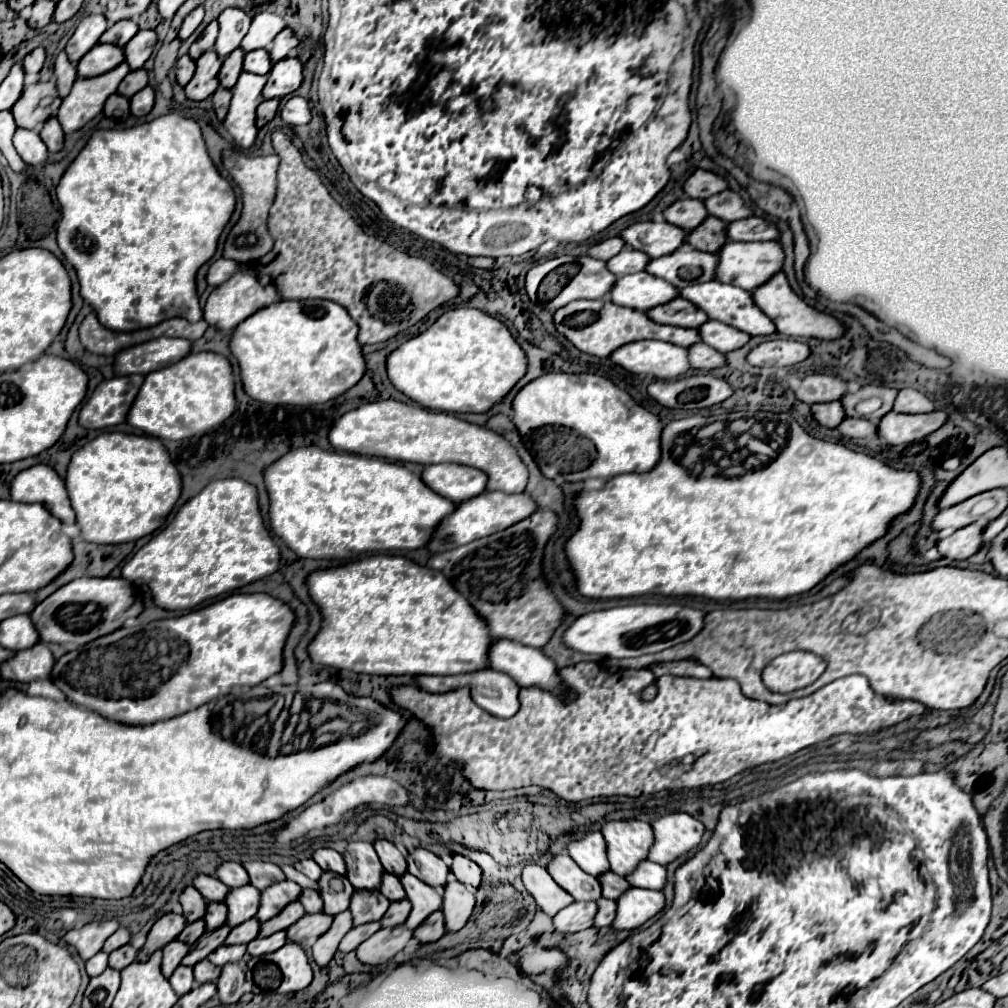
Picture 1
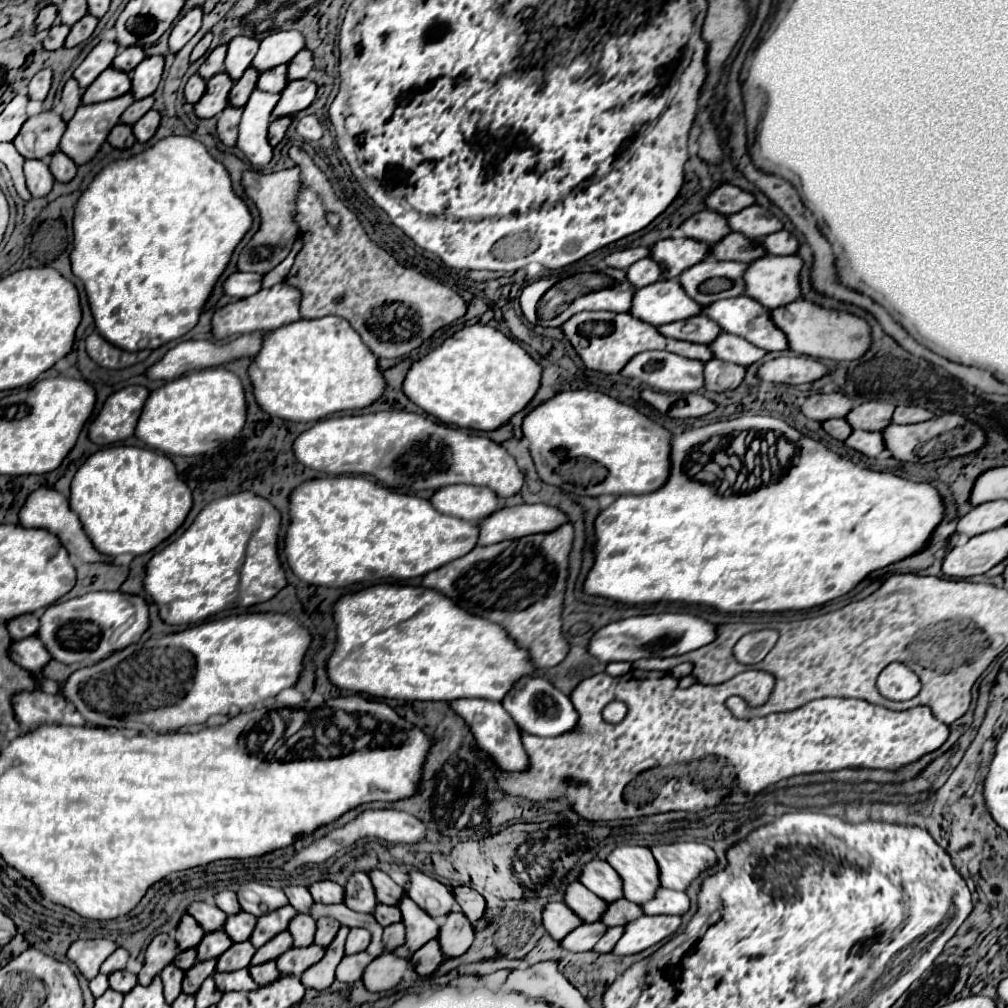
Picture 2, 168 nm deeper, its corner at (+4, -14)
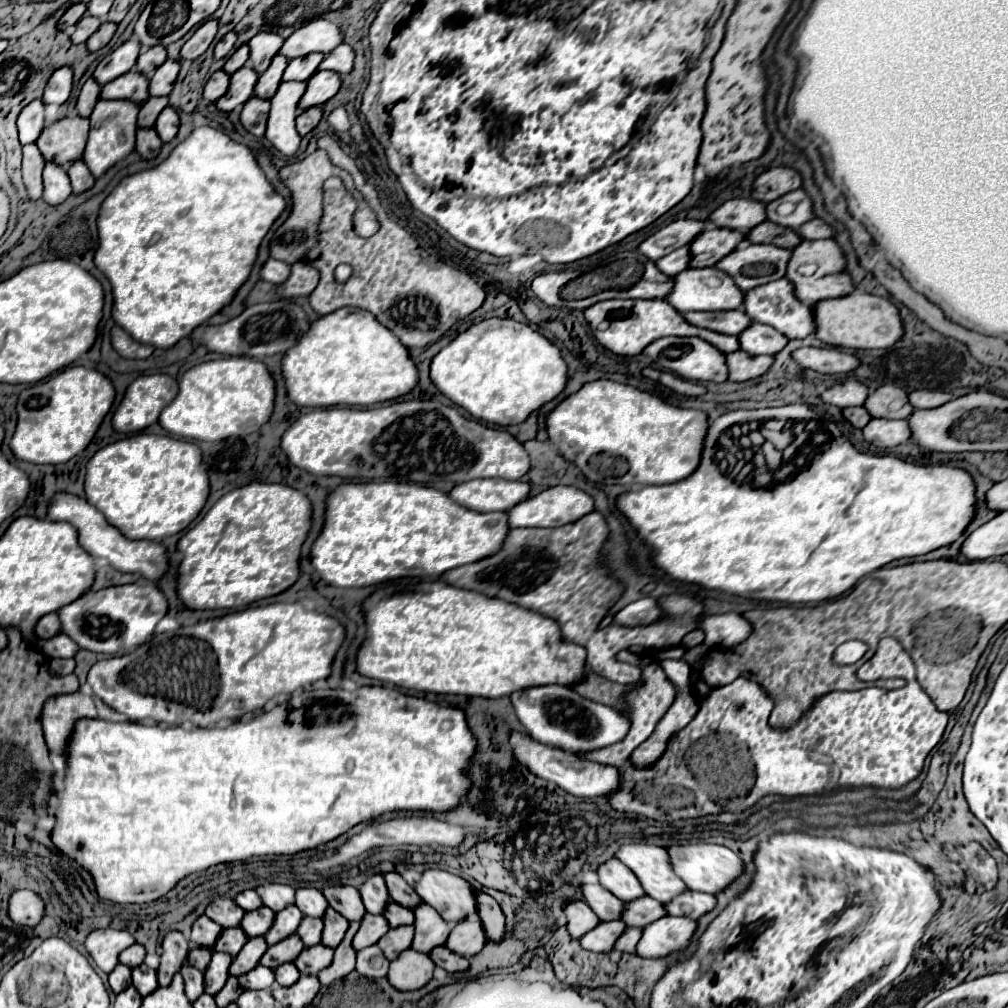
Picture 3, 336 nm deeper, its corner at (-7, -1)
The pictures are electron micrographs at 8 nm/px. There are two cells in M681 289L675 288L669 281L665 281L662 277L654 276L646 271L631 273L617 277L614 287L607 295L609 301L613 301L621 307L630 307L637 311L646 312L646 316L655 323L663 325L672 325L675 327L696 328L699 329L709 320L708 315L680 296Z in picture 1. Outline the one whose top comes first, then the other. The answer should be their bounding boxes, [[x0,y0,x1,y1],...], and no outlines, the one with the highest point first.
[[607,271,681,312],[646,296,709,329]]

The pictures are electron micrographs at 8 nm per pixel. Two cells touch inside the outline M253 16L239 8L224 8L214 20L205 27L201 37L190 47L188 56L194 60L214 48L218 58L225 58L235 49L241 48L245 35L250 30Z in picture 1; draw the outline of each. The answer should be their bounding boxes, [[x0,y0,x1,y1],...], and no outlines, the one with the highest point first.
[[214,8,253,58],[188,20,219,62]]

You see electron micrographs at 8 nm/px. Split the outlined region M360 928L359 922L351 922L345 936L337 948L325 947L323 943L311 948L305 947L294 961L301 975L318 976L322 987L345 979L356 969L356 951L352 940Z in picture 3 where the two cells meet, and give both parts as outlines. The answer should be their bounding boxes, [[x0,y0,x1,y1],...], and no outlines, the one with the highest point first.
[[318,922,359,988],[294,943,334,976]]

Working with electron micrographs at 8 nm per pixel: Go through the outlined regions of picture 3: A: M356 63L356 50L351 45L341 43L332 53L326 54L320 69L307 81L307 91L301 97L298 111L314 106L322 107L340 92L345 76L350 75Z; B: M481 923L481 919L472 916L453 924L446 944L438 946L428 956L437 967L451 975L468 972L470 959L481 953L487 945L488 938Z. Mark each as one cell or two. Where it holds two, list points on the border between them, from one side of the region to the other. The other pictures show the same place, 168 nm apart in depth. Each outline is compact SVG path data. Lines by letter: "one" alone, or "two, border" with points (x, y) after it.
A: two, border (319, 69), (331, 69), (343, 76)
B: two, border (444, 946), (446, 945), (455, 953), (469, 959)

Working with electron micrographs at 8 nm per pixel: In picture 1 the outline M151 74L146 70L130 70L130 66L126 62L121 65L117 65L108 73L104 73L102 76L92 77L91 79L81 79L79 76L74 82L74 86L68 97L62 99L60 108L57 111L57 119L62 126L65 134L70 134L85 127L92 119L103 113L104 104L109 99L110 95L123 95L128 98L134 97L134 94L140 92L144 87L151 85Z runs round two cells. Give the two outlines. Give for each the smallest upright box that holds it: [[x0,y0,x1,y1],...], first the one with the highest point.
[[57,62,130,134],[117,68,151,100]]

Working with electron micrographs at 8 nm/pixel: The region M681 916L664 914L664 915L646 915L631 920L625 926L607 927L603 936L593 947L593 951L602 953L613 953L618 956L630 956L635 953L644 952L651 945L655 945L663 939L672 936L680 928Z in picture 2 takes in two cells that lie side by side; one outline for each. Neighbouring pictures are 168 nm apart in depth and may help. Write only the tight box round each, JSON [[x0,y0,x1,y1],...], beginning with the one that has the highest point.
[[611,914,681,956],[593,926,623,953]]

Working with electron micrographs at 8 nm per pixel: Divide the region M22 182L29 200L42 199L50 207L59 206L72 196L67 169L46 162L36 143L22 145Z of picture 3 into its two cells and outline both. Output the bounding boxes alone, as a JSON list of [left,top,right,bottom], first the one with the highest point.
[[22,143,46,200],[42,162,72,207]]

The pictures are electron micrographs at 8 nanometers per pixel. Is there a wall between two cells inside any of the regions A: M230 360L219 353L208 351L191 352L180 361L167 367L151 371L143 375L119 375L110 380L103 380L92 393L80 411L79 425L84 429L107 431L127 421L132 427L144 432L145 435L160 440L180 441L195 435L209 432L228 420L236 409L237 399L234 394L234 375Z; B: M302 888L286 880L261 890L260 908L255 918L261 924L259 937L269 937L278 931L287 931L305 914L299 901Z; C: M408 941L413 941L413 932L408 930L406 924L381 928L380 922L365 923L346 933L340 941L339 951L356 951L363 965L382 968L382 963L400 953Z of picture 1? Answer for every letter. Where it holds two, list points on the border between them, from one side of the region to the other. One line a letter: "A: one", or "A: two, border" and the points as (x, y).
A: two, border (144, 377), (132, 404), (126, 412), (127, 420)
B: two, border (298, 900), (296, 899), (286, 904), (275, 915), (261, 924)
C: two, border (380, 928), (367, 938), (356, 950)

